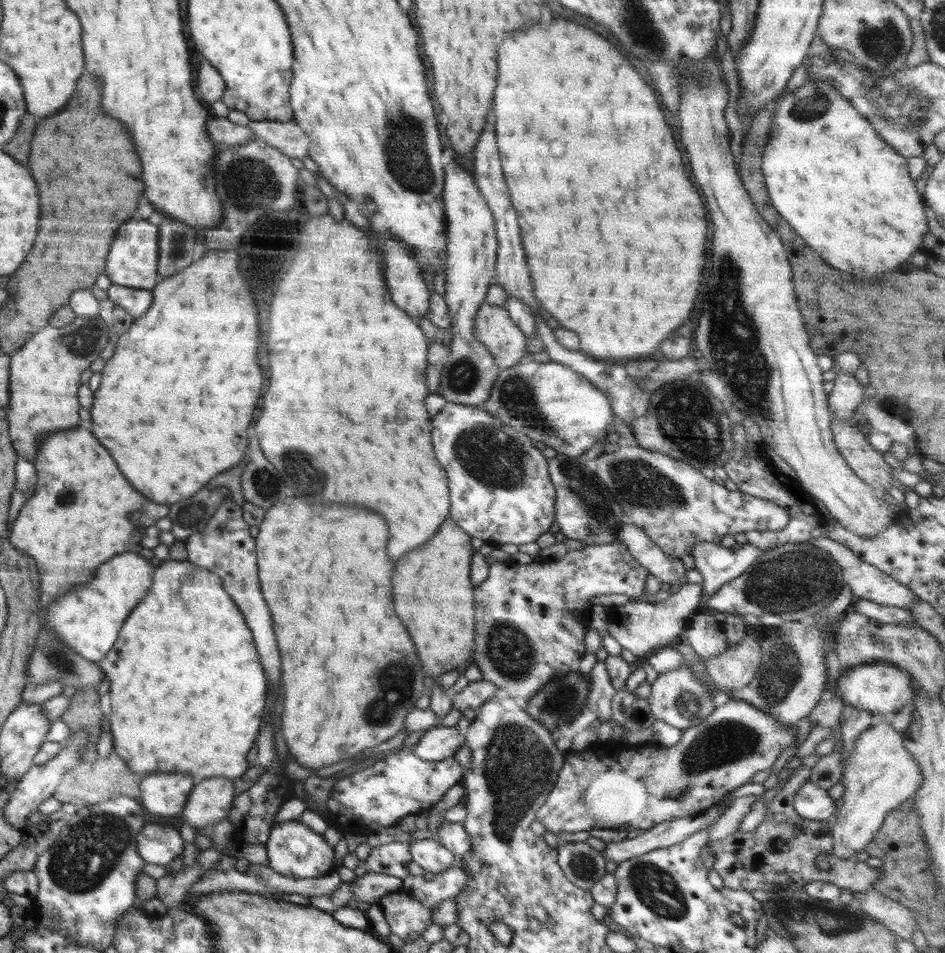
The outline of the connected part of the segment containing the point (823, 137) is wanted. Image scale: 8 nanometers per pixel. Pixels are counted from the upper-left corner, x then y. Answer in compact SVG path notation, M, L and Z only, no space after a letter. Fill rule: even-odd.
M808 78L808 81L797 88L794 93L790 93L790 95L782 93L773 118L771 135L763 152L761 167L767 184L767 192L776 212L786 220L786 223L798 236L805 240L809 247L817 252L826 264L844 273L852 274L856 281L869 282L877 276L884 276L886 273L896 271L901 264L911 259L914 252L922 250L922 238L928 233L928 222L926 222L926 214L924 214L926 205L922 196L916 191L916 181L910 176L907 158L898 154L888 143L884 142L880 134L877 134L872 128L869 120L862 116L843 96L840 96L829 82Z

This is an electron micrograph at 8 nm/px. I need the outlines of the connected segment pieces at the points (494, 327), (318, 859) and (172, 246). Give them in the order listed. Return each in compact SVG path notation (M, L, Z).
M484 302L479 306L474 336L488 347L500 370L518 364L528 354L525 335L514 325L508 311L498 305Z
M300 820L275 824L270 831L265 847L268 866L286 877L318 878L334 872L334 848L328 845L323 835L312 831Z
M162 215L159 226L159 251L157 273L168 278L200 260L205 252L198 246L198 234L182 221Z

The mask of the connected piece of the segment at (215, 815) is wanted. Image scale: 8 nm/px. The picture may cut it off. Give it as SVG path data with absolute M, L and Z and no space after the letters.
M214 777L201 780L190 791L186 808L182 810L182 822L195 830L210 829L227 818L234 800L232 779Z

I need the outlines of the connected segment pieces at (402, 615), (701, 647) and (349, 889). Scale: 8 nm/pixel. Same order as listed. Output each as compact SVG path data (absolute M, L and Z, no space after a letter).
M451 516L440 525L436 534L420 548L404 556L398 562L392 586L394 586L394 606L396 614L402 620L404 628L410 632L416 654L422 662L422 670L426 677L440 677L452 670L463 670L470 662L470 656L475 646L475 605L473 602L473 584L469 574L471 556L475 551L470 543L472 536L464 532Z
M697 611L688 621L685 635L695 653L704 659L718 656L730 646L723 626L714 620L711 612Z
M376 872L365 873L362 877L344 881L332 894L310 897L308 906L332 913L346 906L352 899L374 904L388 893L401 891L402 885L403 879L395 876Z

